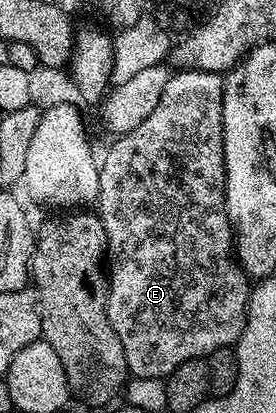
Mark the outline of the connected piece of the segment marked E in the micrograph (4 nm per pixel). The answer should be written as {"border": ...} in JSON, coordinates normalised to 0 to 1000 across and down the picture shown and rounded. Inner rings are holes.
{"border":[[[652,169],[627,177],[612,186],[601,213],[587,213],[587,235],[572,240],[572,262],[558,262],[558,271],[543,271],[543,281],[529,281],[529,291],[514,291],[514,300],[500,300],[500,310],[486,310],[486,320],[457,320],[431,327],[417,337],[420,344],[377,373],[377,387],[359,395],[362,409],[362,470],[355,482],[355,516],[370,542],[377,545],[377,571],[384,579],[384,671],[391,678],[391,772],[399,775],[399,794],[413,794],[413,804],[428,804],[428,823],[442,828],[442,852],[457,857],[457,881],[464,884],[467,908],[496,906],[507,915],[569,915],[591,920],[605,915],[616,901],[630,901],[630,891],[645,891],[645,881],[659,881],[674,872],[703,872],[707,867],[750,869],[783,845],[804,845],[819,838],[851,840],[866,828],[877,804],[884,801],[884,777],[899,772],[899,726],[906,719],[906,676],[880,654],[870,651],[866,634],[848,622],[848,569],[841,545],[826,530],[826,511],[812,504],[812,322],[804,320],[804,232],[812,230],[812,189],[775,174],[746,174],[743,169]]]}

